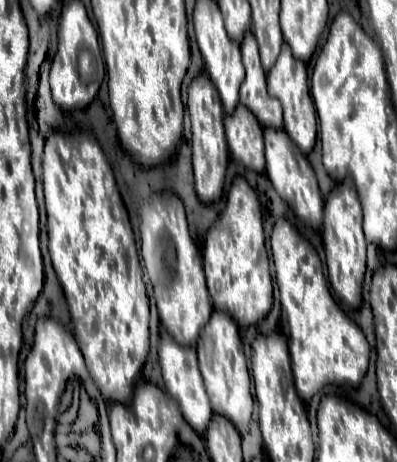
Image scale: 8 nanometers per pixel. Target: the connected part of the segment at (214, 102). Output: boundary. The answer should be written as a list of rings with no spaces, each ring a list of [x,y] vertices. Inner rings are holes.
[[[201,73],[195,77],[189,85],[189,97],[187,97],[187,107],[193,123],[193,175],[195,175],[195,191],[201,203],[213,203],[221,197],[223,193],[223,183],[225,183],[225,171],[227,171],[227,141],[223,133],[223,107],[221,99],[217,95],[217,89],[213,83],[209,83],[209,77]]]

